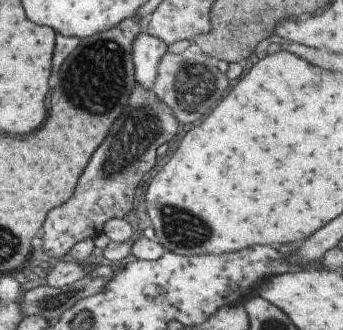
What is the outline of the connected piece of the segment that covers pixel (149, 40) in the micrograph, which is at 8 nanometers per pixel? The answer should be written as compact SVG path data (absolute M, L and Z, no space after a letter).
M139 33L131 45L131 59L135 66L136 83L152 89L157 79L159 61L167 53L167 44L149 33Z

